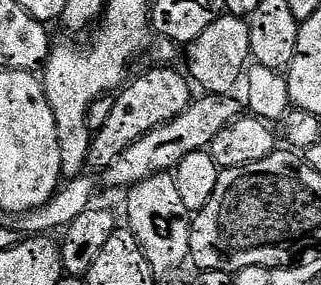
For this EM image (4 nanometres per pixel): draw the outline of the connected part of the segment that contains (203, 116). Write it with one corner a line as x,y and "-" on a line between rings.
222,93
197,96
188,109
182,111
182,115
178,115
178,119
142,135
142,139
138,139
126,151
122,151
122,155
118,155
118,159
114,159
114,163
110,163
108,168
103,170
102,177
110,188
123,190
145,181
147,177
153,177
155,173
175,170
176,165
182,163
182,159
186,159
186,155
199,149
207,150
218,131
234,123
241,113
242,101
239,96
236,98
236,95

